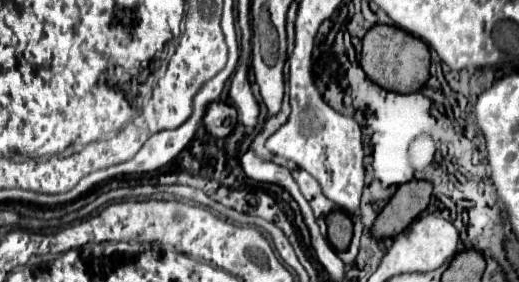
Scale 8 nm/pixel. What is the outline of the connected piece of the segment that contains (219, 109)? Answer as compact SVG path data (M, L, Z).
M223 101L211 103L203 117L203 125L207 133L213 135L215 139L225 139L233 131L235 123L237 123L237 111Z

